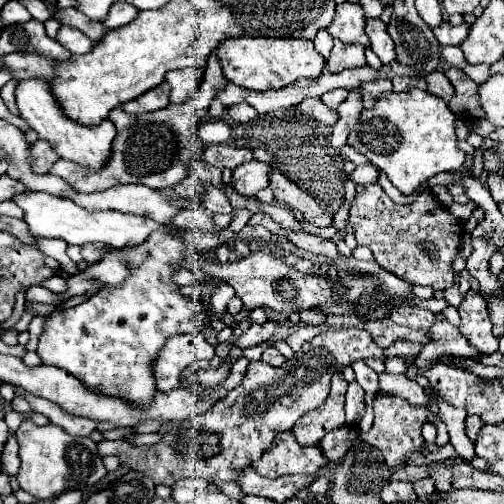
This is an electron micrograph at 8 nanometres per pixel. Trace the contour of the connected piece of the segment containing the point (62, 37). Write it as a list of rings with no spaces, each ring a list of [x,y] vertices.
[[[68,25],[58,29],[56,41],[74,55],[82,55],[82,53],[88,53],[92,49],[92,41],[84,33],[80,33],[78,29],[72,29]]]

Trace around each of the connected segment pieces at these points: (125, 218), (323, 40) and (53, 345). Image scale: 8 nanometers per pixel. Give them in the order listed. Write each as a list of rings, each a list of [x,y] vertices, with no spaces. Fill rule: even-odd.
[[[22,193],[14,197],[14,203],[24,209],[24,221],[28,223],[30,231],[34,235],[44,235],[44,237],[62,237],[68,245],[82,245],[82,243],[92,243],[92,241],[102,241],[108,243],[110,247],[126,247],[126,245],[140,245],[144,243],[152,231],[166,231],[172,233],[168,225],[160,225],[148,217],[138,217],[130,213],[120,213],[120,211],[96,211],[88,213],[86,209],[78,207],[76,203],[60,197],[52,197],[48,193]]]
[[[321,29],[317,32],[316,37],[314,39],[315,49],[323,55],[325,62],[330,56],[330,52],[333,47],[333,38],[327,32],[326,29]]]
[[[168,235],[168,247],[164,247],[162,243],[162,247],[160,249],[154,247],[154,251],[152,247],[144,247],[144,245],[140,249],[138,247],[128,249],[124,257],[126,257],[130,275],[124,279],[122,287],[104,287],[100,289],[100,293],[96,293],[94,297],[90,297],[88,301],[80,305],[54,311],[44,321],[44,329],[42,329],[38,351],[36,351],[42,357],[44,365],[66,369],[68,373],[72,373],[74,377],[84,381],[84,385],[88,385],[90,389],[96,389],[98,393],[120,395],[136,405],[150,405],[156,393],[156,385],[152,377],[152,361],[156,359],[156,353],[162,349],[164,341],[172,335],[202,333],[204,321],[206,321],[202,303],[182,297],[178,293],[178,287],[174,283],[168,283],[168,269],[176,271],[176,263],[180,261],[182,249],[184,247],[180,239],[174,239],[170,235]]]

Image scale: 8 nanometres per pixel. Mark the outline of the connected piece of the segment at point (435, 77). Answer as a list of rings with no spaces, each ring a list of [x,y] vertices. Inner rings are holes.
[[[434,71],[426,77],[426,83],[428,83],[428,93],[444,99],[446,103],[452,99],[454,95],[454,87],[452,83],[448,81],[448,77],[442,73],[442,71]]]

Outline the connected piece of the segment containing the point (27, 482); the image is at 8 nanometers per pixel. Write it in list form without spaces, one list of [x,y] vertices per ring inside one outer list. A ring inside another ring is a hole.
[[[22,421],[16,431],[16,439],[20,443],[20,459],[22,467],[18,471],[20,489],[28,491],[36,499],[54,499],[70,489],[84,489],[98,483],[106,469],[96,451],[96,443],[88,437],[72,437],[58,425],[34,425],[32,421]]]

